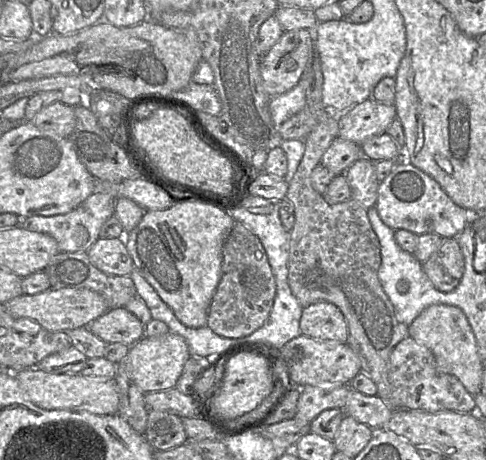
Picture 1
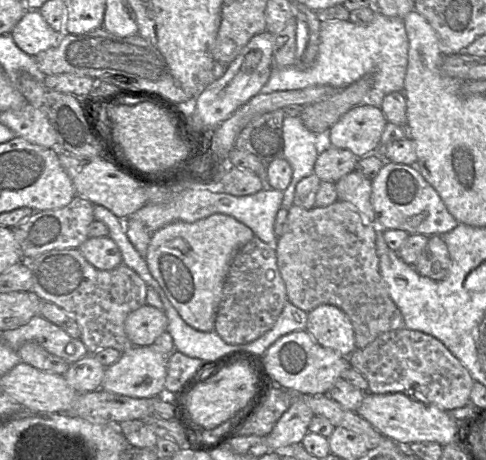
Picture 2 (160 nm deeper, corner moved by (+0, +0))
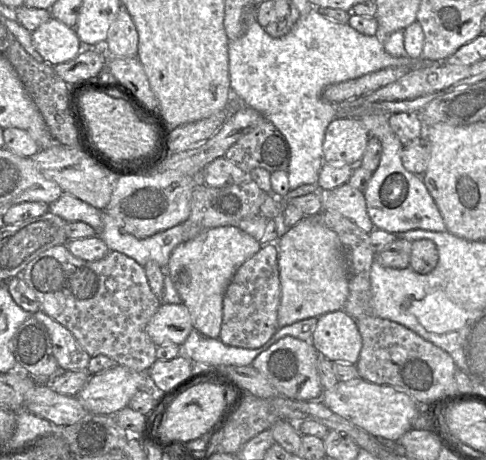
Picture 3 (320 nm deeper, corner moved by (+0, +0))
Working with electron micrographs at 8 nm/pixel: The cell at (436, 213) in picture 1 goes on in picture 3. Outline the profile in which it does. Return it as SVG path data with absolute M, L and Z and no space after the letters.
M375 111L366 113L359 119L371 137L377 138L382 145L380 164L364 191L367 211L374 229L381 229L394 234L414 229L446 231L443 217L426 188L422 175L413 174L403 166L401 152L404 145L389 124L389 114Z

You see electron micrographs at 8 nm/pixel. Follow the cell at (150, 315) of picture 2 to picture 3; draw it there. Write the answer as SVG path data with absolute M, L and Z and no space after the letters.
M162 303L147 325L147 333L158 346L181 346L194 329L189 309L181 304Z

